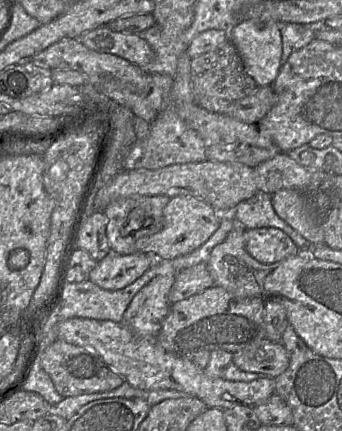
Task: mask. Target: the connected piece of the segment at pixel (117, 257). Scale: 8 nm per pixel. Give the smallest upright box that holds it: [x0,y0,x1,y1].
[89,252,157,290]

